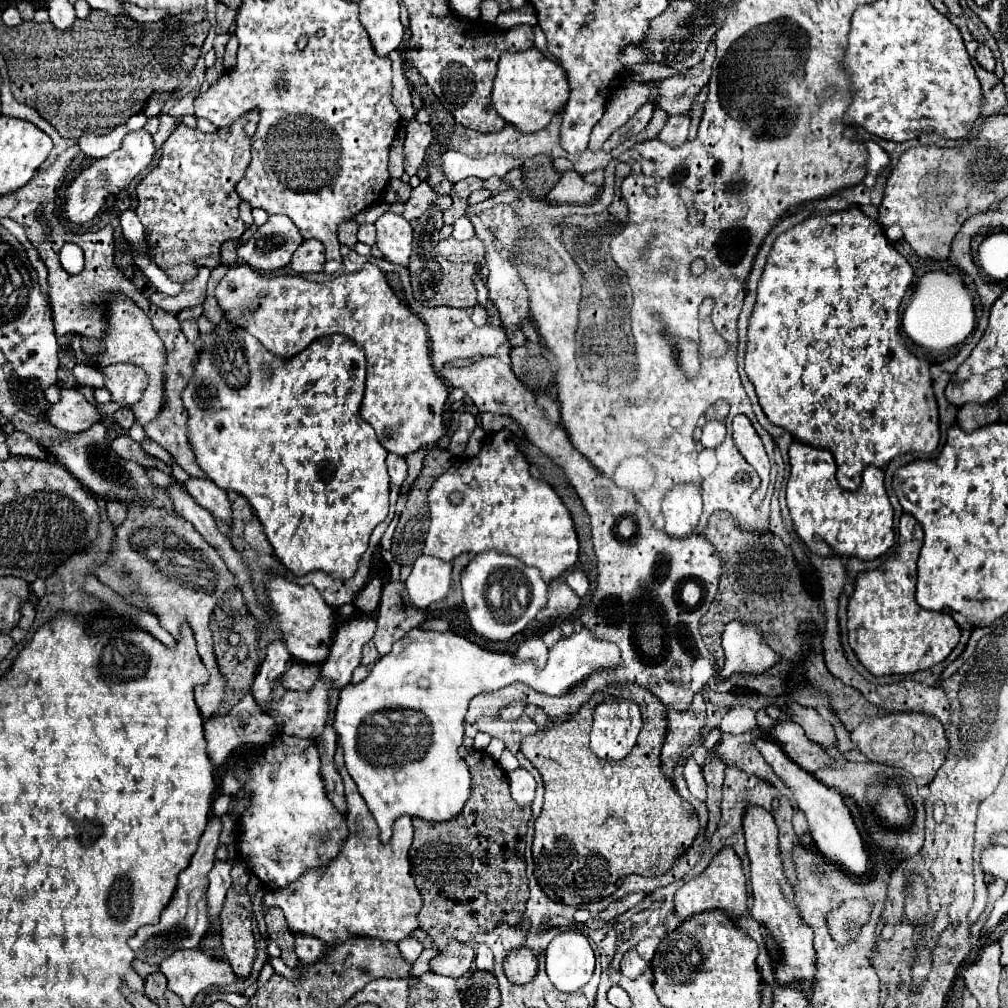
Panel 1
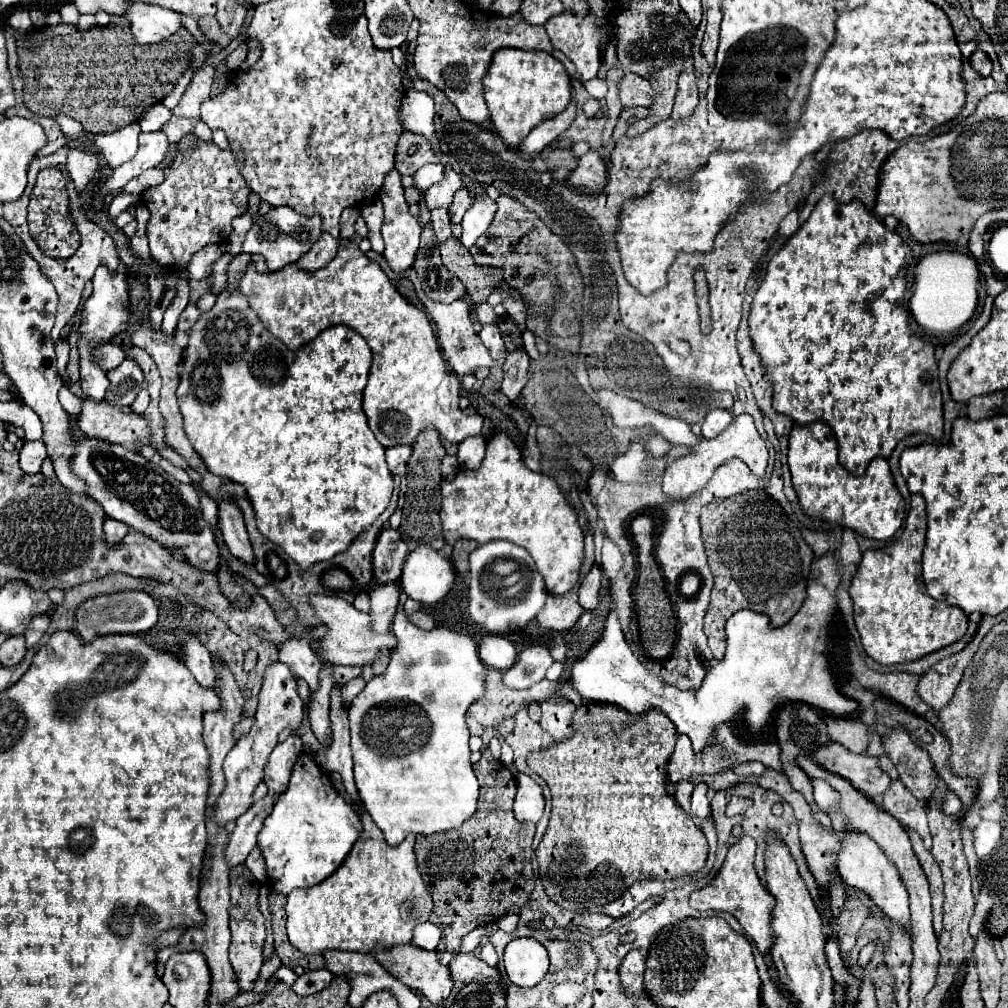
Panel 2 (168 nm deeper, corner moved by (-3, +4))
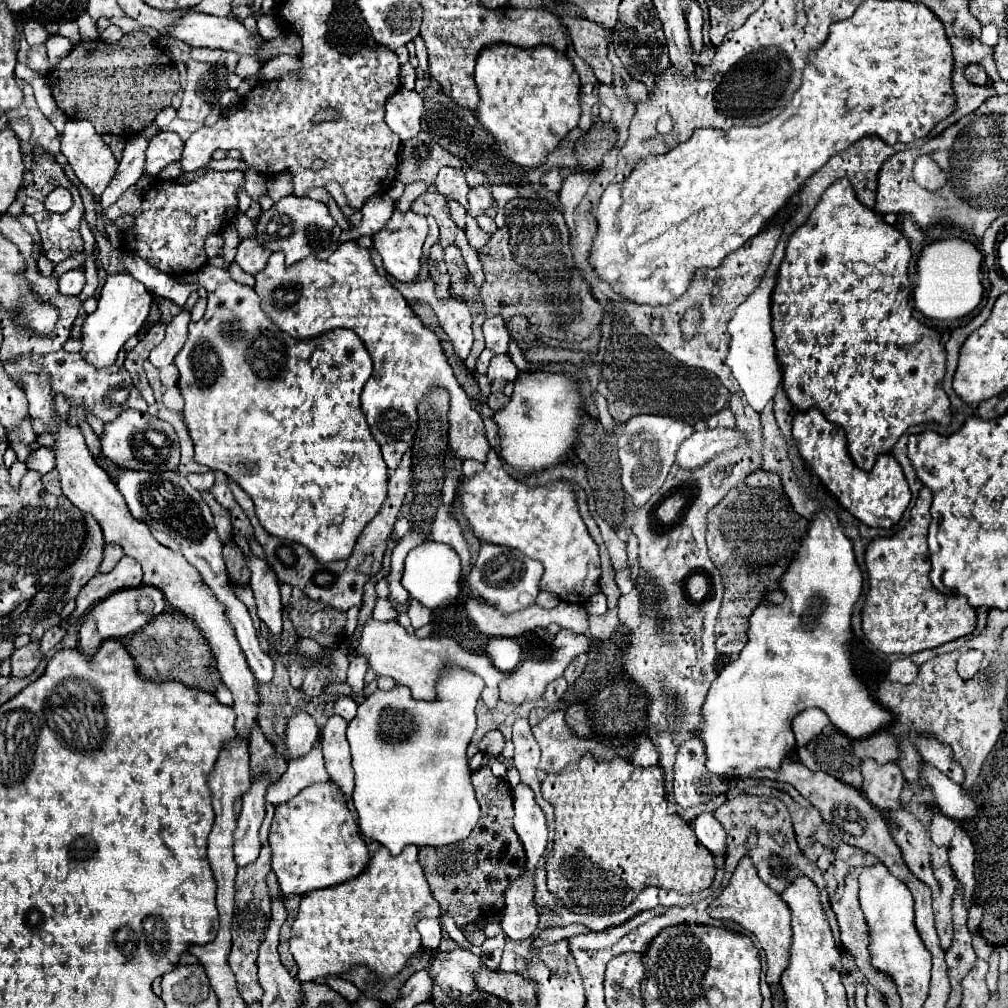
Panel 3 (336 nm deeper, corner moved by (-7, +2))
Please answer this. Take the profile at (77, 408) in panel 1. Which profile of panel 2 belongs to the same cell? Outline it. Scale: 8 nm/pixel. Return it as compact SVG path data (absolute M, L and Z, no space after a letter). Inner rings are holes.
M84 399L78 425L88 437L100 437L112 445L132 449L134 453L138 453L140 443L150 443L146 417L134 413L130 407Z

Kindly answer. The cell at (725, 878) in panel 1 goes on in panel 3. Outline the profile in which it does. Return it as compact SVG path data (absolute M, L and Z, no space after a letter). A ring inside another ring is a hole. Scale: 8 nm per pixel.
M744 855L740 863L736 865L726 889L708 905L708 915L714 919L736 921L746 931L754 933L766 953L766 963L768 963L766 979L770 985L778 985L780 975L784 967L788 965L788 951L790 951L790 941L792 941L790 911L788 911L788 905L780 899L780 895L768 889L766 883L758 877L756 867L752 865L752 859L748 855Z

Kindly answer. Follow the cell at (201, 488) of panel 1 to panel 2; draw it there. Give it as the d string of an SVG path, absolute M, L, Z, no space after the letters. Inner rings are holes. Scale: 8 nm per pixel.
M222 485L222 495L224 495L224 499L218 505L220 507L218 525L220 525L220 531L224 535L224 541L226 541L230 553L234 557L238 557L240 561L244 561L248 565L254 565L256 557L254 557L252 545L248 541L248 531L246 531L246 525L244 525L244 519L242 519L242 511L226 499L228 491L226 491L224 485Z

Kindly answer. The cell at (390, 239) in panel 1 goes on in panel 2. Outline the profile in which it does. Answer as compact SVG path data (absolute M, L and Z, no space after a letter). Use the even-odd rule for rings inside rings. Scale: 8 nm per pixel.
M392 169L386 175L380 197L382 197L382 203L384 203L384 225L382 225L382 237L384 237L384 243L386 243L384 259L388 261L392 271L400 273L400 271L410 269L412 263L414 263L414 255L418 251L422 227L420 227L418 219L412 217L410 211L408 211L408 203L404 199L404 189L402 189L402 183L400 183L400 173L396 169Z

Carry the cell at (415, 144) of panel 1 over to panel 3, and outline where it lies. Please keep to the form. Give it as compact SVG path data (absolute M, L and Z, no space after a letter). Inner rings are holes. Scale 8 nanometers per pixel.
M420 133L414 139L402 143L396 179L402 183L414 183L418 179L434 183L438 169L444 165L462 169L460 159L456 159L450 151L442 149L436 141L432 141L428 133Z

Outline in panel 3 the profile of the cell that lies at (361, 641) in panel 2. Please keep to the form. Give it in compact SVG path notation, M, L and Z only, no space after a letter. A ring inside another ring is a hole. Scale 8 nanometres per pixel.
M368 619L360 629L360 643L354 647L352 655L364 657L368 661L368 669L372 669L376 675L388 675L396 683L410 687L414 699L434 699L434 681L438 675L438 669L444 663L456 663L456 665L468 667L470 671L474 671L476 675L480 675L484 679L482 701L488 705L488 709L496 707L498 683L504 677L508 677L508 673L498 671L486 655L468 653L454 639L448 639L448 637L418 639L416 635L408 635L396 621Z

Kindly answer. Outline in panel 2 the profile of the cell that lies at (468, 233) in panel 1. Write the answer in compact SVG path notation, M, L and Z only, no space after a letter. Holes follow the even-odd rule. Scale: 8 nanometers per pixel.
M462 177L462 187L474 197L470 209L464 213L464 219L462 219L462 245L464 247L472 247L478 237L482 237L488 229L488 225L492 223L494 219L494 213L496 213L496 203L486 195L484 187L476 185L470 177Z

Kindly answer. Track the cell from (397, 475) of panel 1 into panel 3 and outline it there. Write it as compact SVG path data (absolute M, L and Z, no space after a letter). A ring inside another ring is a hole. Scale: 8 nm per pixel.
M396 441L396 443L382 445L382 457L384 457L384 461L386 461L386 465L388 465L390 471L394 471L394 469L400 465L402 455L404 455L408 449L410 449L410 445L404 443L404 441L400 441L400 443Z

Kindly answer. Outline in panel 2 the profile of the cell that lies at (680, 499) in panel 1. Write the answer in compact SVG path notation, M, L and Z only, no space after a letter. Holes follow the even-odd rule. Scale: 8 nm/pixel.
M748 415L734 417L732 423L728 425L728 429L724 429L724 433L720 433L714 439L702 439L698 445L690 447L690 451L686 455L670 461L668 467L666 467L666 473L664 473L662 489L668 497L684 499L684 497L696 493L698 489L702 489L706 485L706 481L714 475L714 471L722 463L726 463L734 457L742 459L758 477L764 475L766 465L768 465L768 449L766 449L766 443L762 441L760 433L756 431L756 425L754 425L752 417L748 417Z

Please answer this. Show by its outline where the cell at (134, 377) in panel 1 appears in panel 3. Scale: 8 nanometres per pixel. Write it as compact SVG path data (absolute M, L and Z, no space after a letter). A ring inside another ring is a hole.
M56 351L56 353L48 353L48 355L18 355L10 361L4 363L6 373L18 383L22 385L22 381L18 379L18 375L22 371L36 371L38 367L46 367L50 377L52 377L52 389L54 395L56 393L64 393L72 405L84 405L86 411L92 411L96 417L100 417L104 423L116 419L116 415L120 415L120 411L124 409L138 409L138 411L146 411L148 405L142 399L140 391L134 387L130 373L124 367L108 367L108 369L100 369L96 371L92 365L84 363L84 359L80 357L80 353L66 353L66 351Z

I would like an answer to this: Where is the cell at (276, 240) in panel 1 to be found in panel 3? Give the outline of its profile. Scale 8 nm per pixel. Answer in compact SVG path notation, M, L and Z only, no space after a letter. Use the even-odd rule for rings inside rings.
M294 195L282 197L268 211L264 211L258 219L256 229L258 229L258 235L256 235L258 243L262 247L268 247L272 253L276 251L284 253L288 267L310 255L316 259L328 259L336 251L338 239L342 233L336 221L330 217L328 207L324 203L312 201L308 197L296 199Z

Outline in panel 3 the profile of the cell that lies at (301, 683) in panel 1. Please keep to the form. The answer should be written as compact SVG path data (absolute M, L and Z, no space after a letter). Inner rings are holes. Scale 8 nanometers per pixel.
M332 715L322 729L320 747L324 751L324 761L332 781L340 785L346 799L352 795L354 789L354 771L350 765L350 749L346 741L346 721L340 715Z

